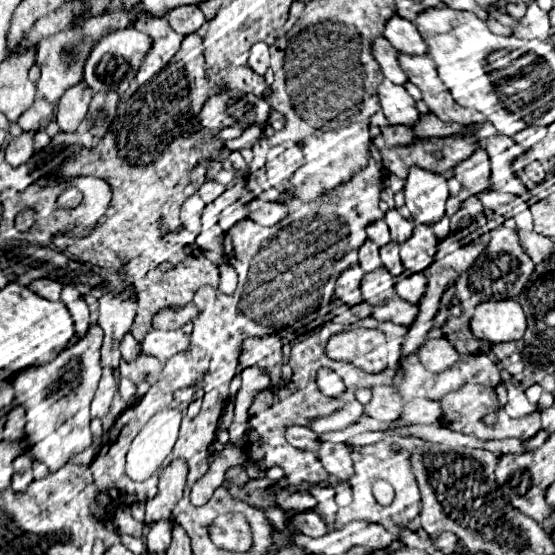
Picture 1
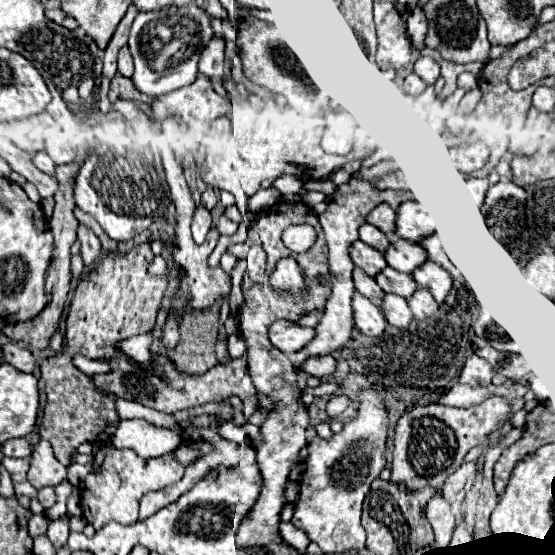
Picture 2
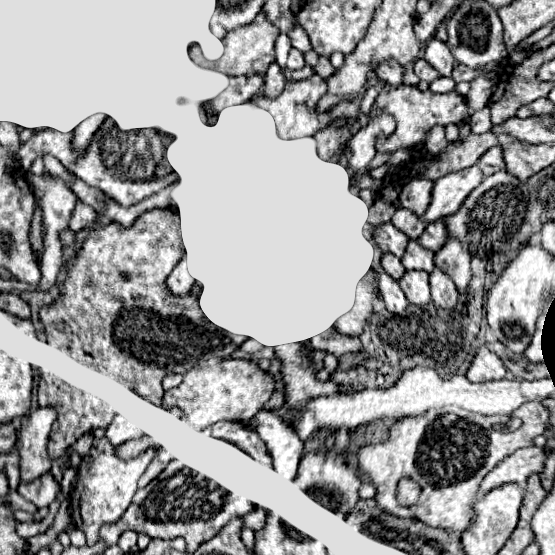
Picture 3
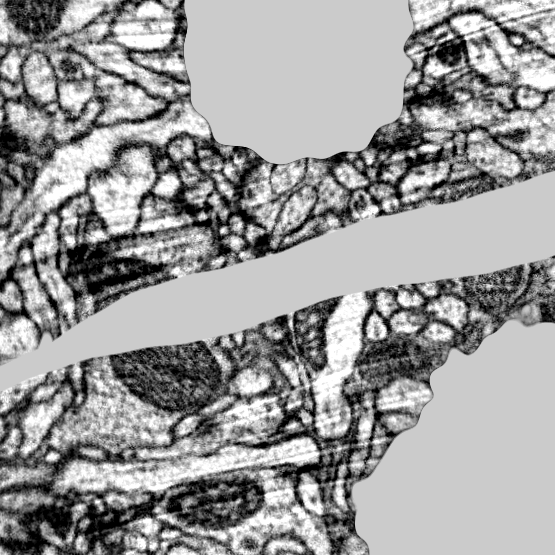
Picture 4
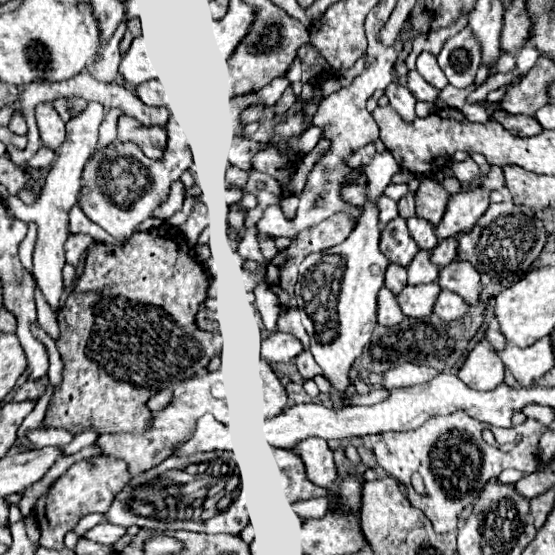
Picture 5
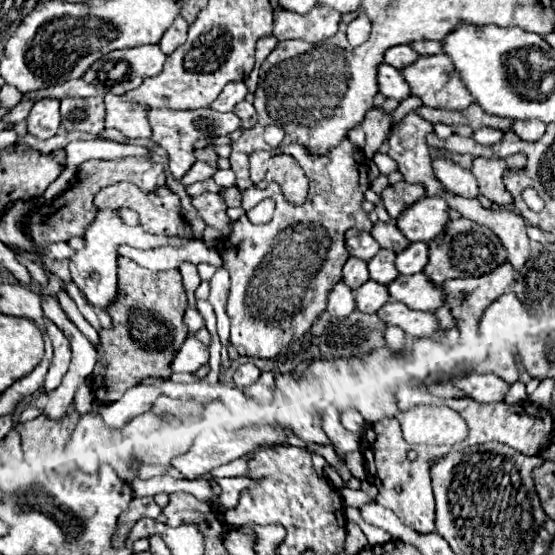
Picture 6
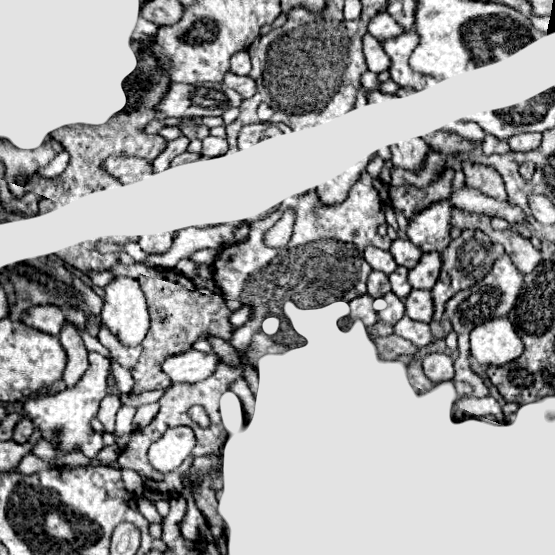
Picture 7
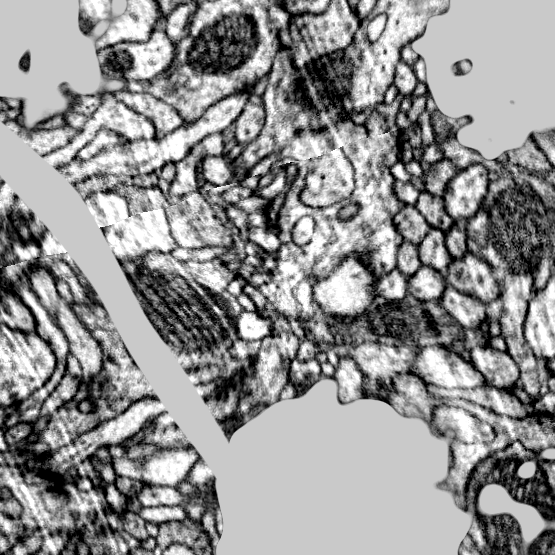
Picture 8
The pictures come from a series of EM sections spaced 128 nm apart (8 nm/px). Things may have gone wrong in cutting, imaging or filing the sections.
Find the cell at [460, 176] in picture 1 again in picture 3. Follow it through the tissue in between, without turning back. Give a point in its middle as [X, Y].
[524, 160]

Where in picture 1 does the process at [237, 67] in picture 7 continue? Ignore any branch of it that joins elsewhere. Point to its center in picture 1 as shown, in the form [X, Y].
[259, 61]

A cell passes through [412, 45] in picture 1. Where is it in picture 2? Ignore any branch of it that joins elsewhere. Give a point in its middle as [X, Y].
[427, 68]

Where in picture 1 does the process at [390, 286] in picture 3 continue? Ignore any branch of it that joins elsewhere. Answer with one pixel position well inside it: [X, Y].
[348, 287]

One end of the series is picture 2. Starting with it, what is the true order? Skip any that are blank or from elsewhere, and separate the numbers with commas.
2, 3, 5, 4, 8, 6, 7, 1

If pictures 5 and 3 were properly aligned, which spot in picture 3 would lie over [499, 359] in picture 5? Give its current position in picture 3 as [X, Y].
[495, 358]

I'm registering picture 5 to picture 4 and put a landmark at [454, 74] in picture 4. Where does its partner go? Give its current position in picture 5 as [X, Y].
[467, 91]

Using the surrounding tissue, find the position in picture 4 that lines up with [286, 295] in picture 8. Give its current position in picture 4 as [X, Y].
[271, 344]

